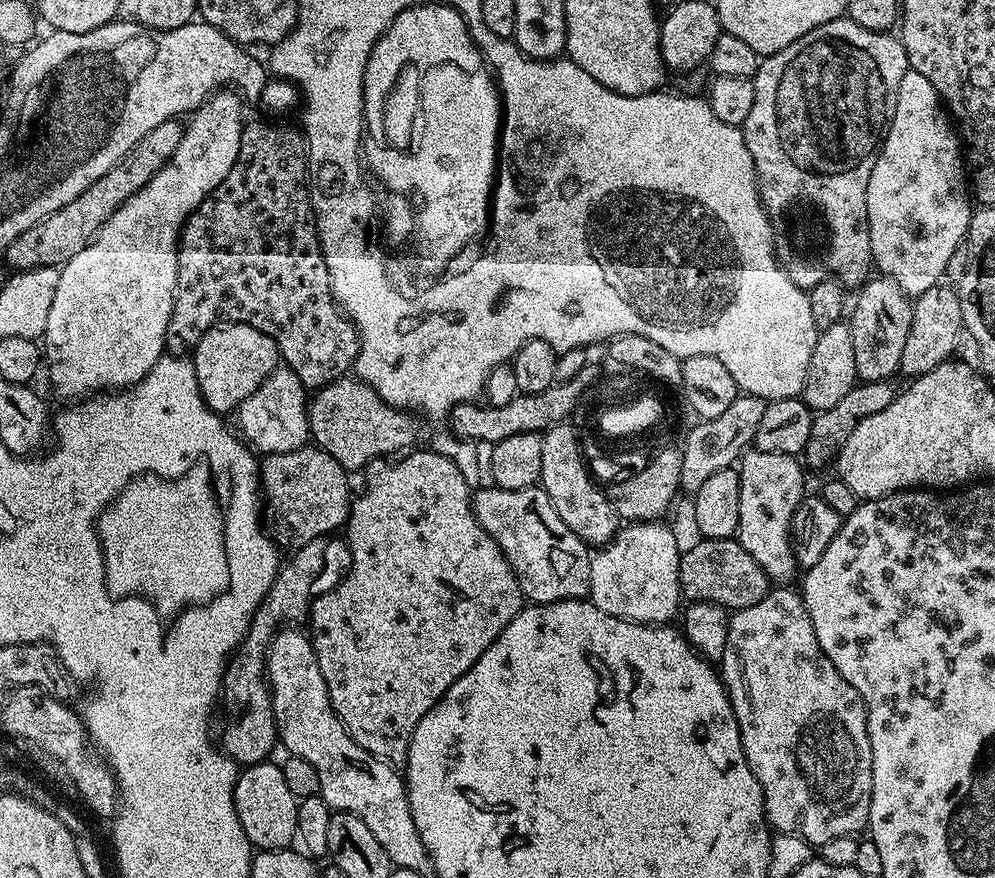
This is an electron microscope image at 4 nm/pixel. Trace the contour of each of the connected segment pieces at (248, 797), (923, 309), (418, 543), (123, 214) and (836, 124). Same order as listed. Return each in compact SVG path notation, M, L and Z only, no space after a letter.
M272 763L247 765L237 775L234 786L234 810L238 810L238 822L242 822L242 830L246 830L246 838L256 850L287 848L296 840L298 798L290 794L280 764Z
M948 282L930 286L930 290L915 297L910 334L906 338L906 347L902 349L900 372L908 375L908 378L915 378L934 370L934 366L942 366L953 359L956 356L958 338L963 331L964 319L959 291Z
M434 450L415 452L408 454L413 456L405 455L400 458L405 460L400 460L397 464L388 464L392 462L377 458L368 465L366 469L368 485L360 497L357 495L351 501L351 516L346 523L348 548L352 551L352 573L337 588L332 588L321 596L319 593L310 605L312 648L316 652L318 666L322 670L322 678L326 682L326 690L330 694L330 702L336 711L336 717L344 723L346 730L354 738L354 742L362 746L362 750L393 766L403 765L407 761L410 742L414 738L418 722L422 722L422 718L443 698L446 690L450 690L450 686L454 686L454 682L458 682L458 678L462 678L462 674L466 674L466 670L470 670L470 666L474 666L474 662L482 658L490 642L494 642L494 638L498 638L498 634L502 634L502 630L510 626L512 619L526 604L516 571L502 554L498 542L494 542L494 538L486 534L486 530L482 530L476 515L472 512L474 492L466 482L466 478L462 478L462 470L458 470L458 466L454 466L450 458Z
M217 90L213 92L202 107L197 108L195 112L187 117L188 124L186 120L174 154L156 171L154 178L150 178L150 182L146 182L146 186L139 188L100 227L100 231L96 233L96 237L82 250L78 250L78 254L74 254L74 258L70 258L70 262L66 262L60 268L58 290L54 293L54 303L50 305L50 315L42 337L42 356L46 361L46 372L48 368L48 376L52 379L52 388L62 399L68 400L64 402L79 402L91 397L93 394L103 393L105 390L131 389L132 385L137 384L160 361L161 356L165 355L164 339L166 338L168 323L172 317L172 303L176 300L176 275L178 274L178 258L176 254L180 242L180 234L184 230L184 224L188 220L188 215L224 181L226 174L230 174L230 170L238 158L238 150L242 142L242 130L244 129L246 120L244 108L246 109L246 104L239 91Z
M841 18L826 22L810 30L810 34L802 34L798 42L790 42L790 46L778 50L772 56L763 57L756 75L751 77L754 86L754 106L742 126L746 150L750 150L750 158L756 171L756 187L760 189L760 203L764 205L768 219L772 222L776 258L790 278L790 282L794 282L799 288L809 290L823 280L835 278L845 289L856 290L869 279L868 271L873 271L874 261L866 214L866 186L880 148L884 145L890 122L894 118L894 106L898 102L898 86L902 86L902 74L906 74L909 70L904 43L895 35L866 30L866 26L858 26L858 22Z

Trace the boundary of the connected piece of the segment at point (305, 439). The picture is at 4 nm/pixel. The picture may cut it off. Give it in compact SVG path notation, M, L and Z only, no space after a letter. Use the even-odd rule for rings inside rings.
M277 366L254 394L246 398L236 407L234 419L239 435L257 453L274 455L286 454L307 445L310 440L308 431L309 393L298 374L291 372L287 366ZM260 451L260 452L259 452Z

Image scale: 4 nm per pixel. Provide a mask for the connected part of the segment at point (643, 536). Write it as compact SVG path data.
M632 522L593 555L588 596L598 610L632 624L667 625L681 611L680 557L674 534L664 522Z

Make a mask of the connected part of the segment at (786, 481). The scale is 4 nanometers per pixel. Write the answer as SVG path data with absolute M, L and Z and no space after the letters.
M753 447L745 451L738 460L740 473L740 489L738 490L738 527L736 527L735 539L739 540L742 550L762 566L762 570L768 575L769 581L784 586L795 572L798 565L792 553L792 519L798 510L801 500L806 495L804 489L804 472L801 461L790 454L770 454Z

